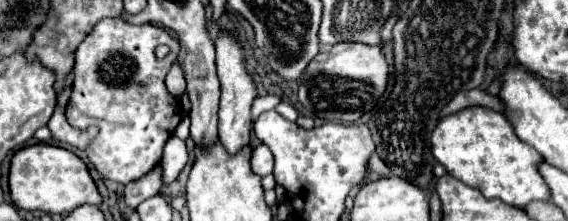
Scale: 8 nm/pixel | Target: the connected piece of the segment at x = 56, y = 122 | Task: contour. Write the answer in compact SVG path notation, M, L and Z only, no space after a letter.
M60 108L52 114L52 118L48 122L48 128L52 132L52 138L56 138L60 142L66 142L66 144L72 144L72 146L78 146L80 150L84 150L88 146L88 142L98 134L98 128L96 126L88 128L86 132L72 128L66 122L66 116L64 116L64 112Z

